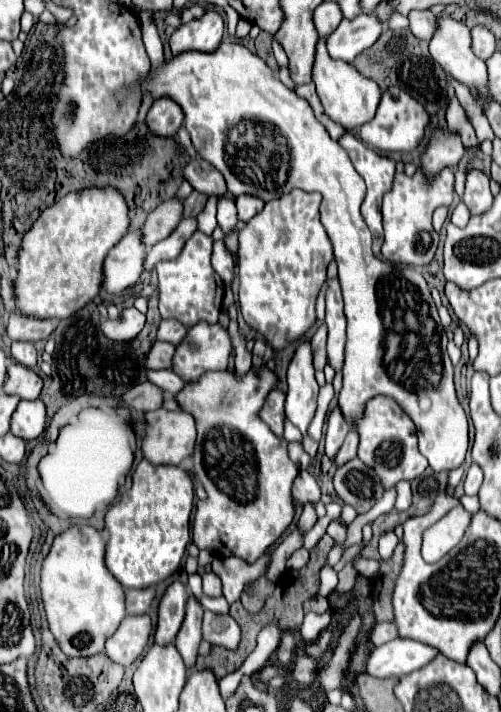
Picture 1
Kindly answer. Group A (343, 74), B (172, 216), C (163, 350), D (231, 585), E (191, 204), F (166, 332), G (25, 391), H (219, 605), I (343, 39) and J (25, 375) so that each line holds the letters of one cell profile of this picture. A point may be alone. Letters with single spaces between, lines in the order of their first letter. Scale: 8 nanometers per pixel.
A
B
C
D
E
F
G J
H
I

